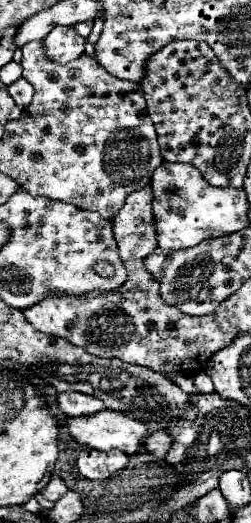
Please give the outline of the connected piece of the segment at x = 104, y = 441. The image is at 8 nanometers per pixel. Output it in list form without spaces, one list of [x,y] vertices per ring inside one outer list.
[[[109,409],[97,411],[95,415],[67,417],[65,421],[75,443],[97,451],[121,449],[127,455],[135,455],[141,449],[143,437],[149,433],[145,423]]]

